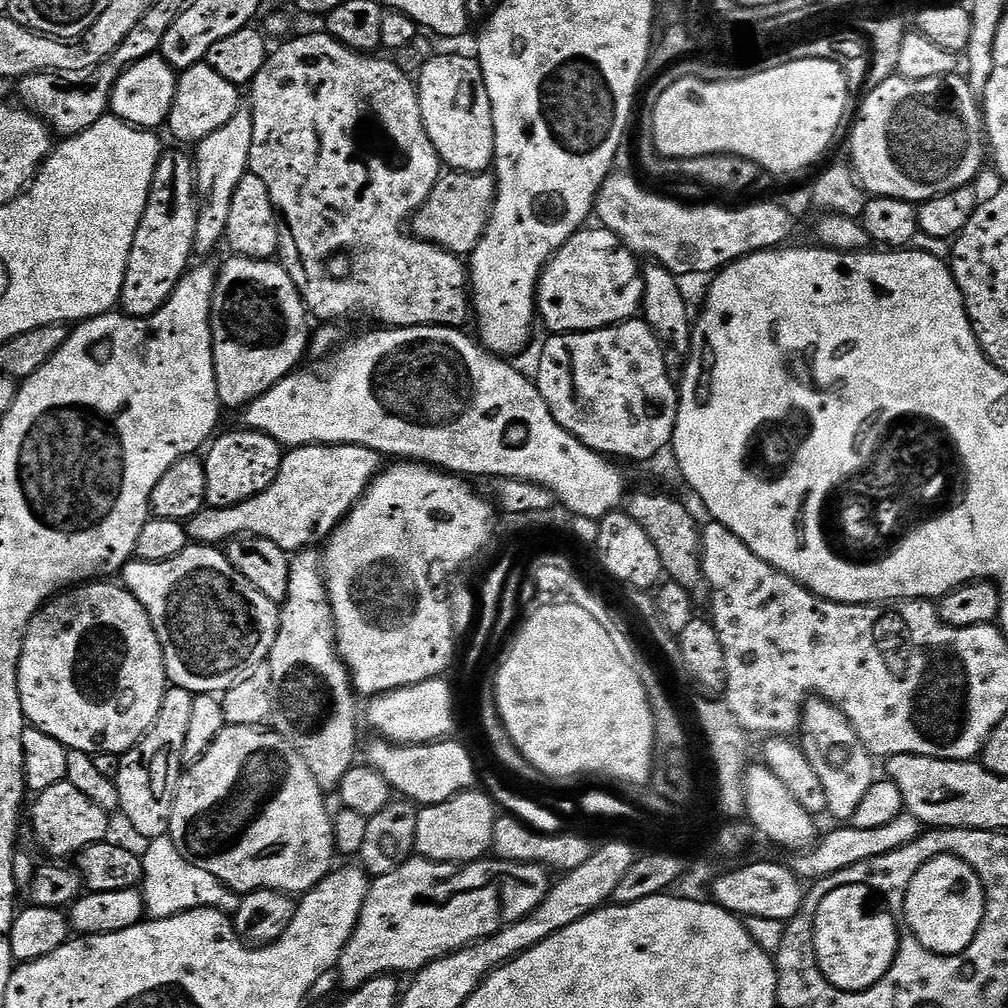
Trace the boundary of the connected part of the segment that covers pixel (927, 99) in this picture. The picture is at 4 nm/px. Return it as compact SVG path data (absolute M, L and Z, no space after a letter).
M963 75L942 78L886 78L882 86L867 89L868 97L852 128L851 167L865 193L909 202L923 202L972 184L980 167L986 164L986 133L982 127L982 108L977 93Z

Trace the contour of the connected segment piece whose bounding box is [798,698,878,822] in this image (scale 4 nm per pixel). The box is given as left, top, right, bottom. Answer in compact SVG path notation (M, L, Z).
M809 699L800 714L798 743L806 758L810 758L810 766L814 766L826 790L827 815L833 816L836 822L851 821L854 810L858 810L870 786L876 784L878 773L877 761L858 738L846 714L842 714L842 710L828 700Z

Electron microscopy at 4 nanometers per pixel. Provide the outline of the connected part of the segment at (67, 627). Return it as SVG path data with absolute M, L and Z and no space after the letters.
M85 582L59 593L36 613L36 617L30 622L22 646L22 658L18 666L18 690L24 719L31 727L50 734L50 738L58 738L58 742L62 742L65 748L73 752L89 754L129 752L156 725L156 719L162 710L162 698L170 687L162 646L158 642L158 634L142 606L142 602L138 602L138 598L134 598L134 594L130 594L127 588L119 583L116 583L117 585L112 583L116 582Z

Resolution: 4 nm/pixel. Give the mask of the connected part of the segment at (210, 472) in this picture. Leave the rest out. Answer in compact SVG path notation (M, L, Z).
M251 430L239 431L221 431L207 445L208 456L205 455L203 461L206 470L206 504L209 508L229 508L264 492L274 482L280 463L284 460L285 449L274 438Z

